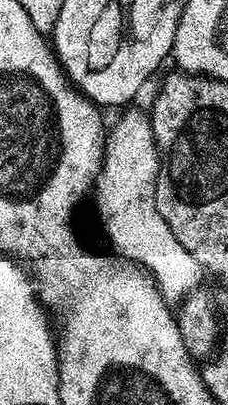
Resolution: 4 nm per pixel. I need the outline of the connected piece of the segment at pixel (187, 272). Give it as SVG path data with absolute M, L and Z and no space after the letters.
M130 109L126 110L128 113L112 129L110 126L106 134L103 168L93 191L93 198L95 197L95 203L99 207L99 217L103 220L103 229L107 232L108 239L120 249L116 250L124 258L140 263L151 273L168 303L179 303L202 286L199 284L205 278L205 271L197 263L197 259L193 259L193 255L189 255L189 251L185 251L185 247L177 243L177 235L169 231L169 223L161 219L161 211L157 209L155 202L155 188L159 178L159 148L155 146L155 132L150 116L144 110L142 113L139 109Z

